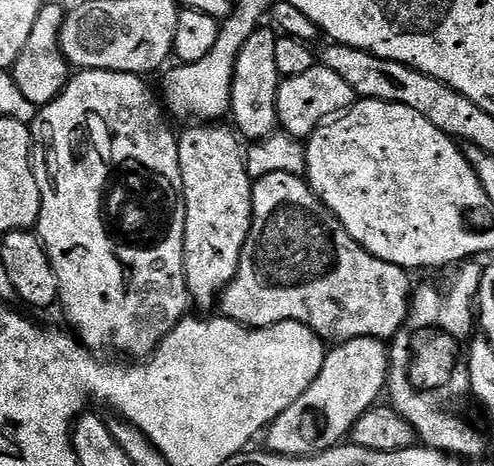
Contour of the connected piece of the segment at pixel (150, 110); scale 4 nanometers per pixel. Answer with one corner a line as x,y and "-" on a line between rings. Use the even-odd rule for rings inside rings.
82,70
73,73
64,89
47,106
36,111
36,117
30,123
32,131
32,167
40,189
40,220
38,237
48,253
50,264
58,276
60,289
59,305
64,305
64,314
73,326
75,337
87,349
117,350
117,355
132,360
143,360
153,352
172,329
189,313
190,299
186,272
184,271
184,233
186,232
186,208
184,207
184,189
182,172
178,164
178,134
168,127
169,119
163,105
152,95
145,79
139,74
123,74
109,70

